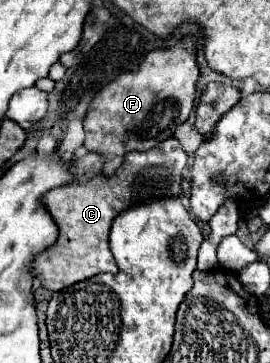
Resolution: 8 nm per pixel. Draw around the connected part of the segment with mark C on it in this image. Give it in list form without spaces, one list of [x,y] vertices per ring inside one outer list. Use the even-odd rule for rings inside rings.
[[[176,138],[160,142],[152,152],[128,152],[124,164],[114,176],[104,176],[100,170],[100,154],[88,152],[76,162],[76,180],[44,194],[44,206],[58,224],[58,242],[40,252],[32,264],[34,276],[42,278],[42,286],[58,292],[74,282],[90,278],[92,274],[118,272],[114,256],[110,252],[110,226],[116,214],[148,204],[162,198],[178,198],[182,192],[182,174],[186,170],[186,154]],[[158,152],[158,154],[156,154]]]

